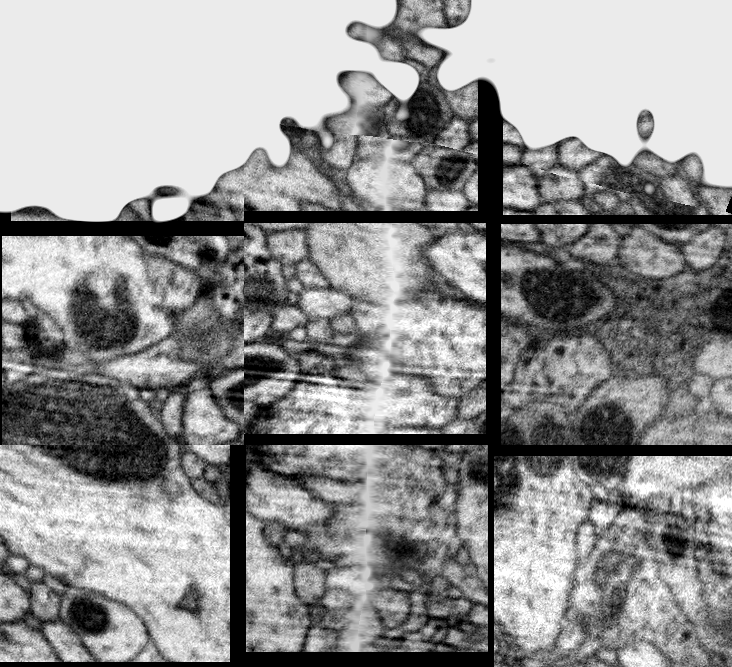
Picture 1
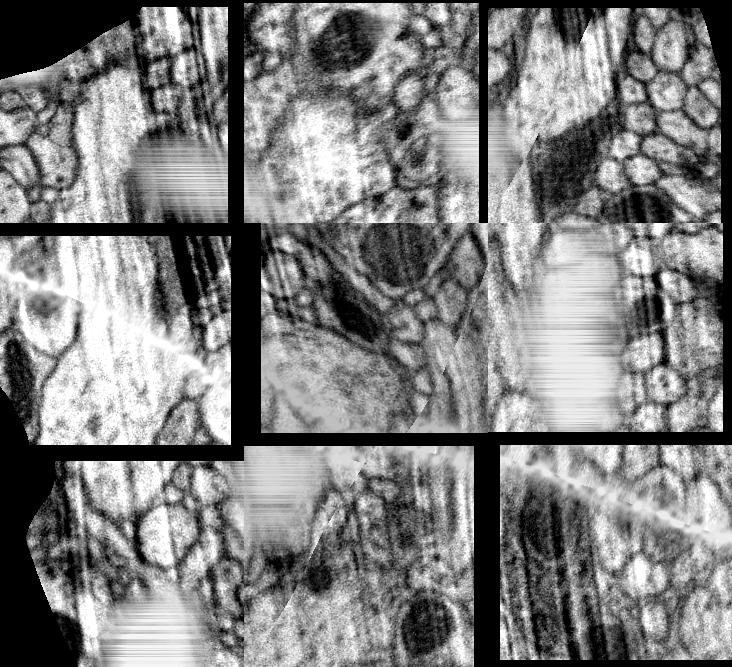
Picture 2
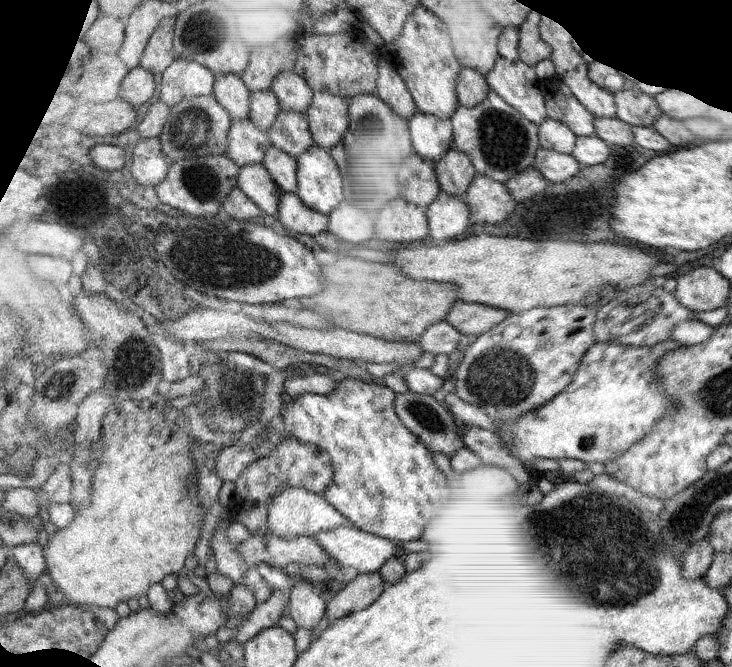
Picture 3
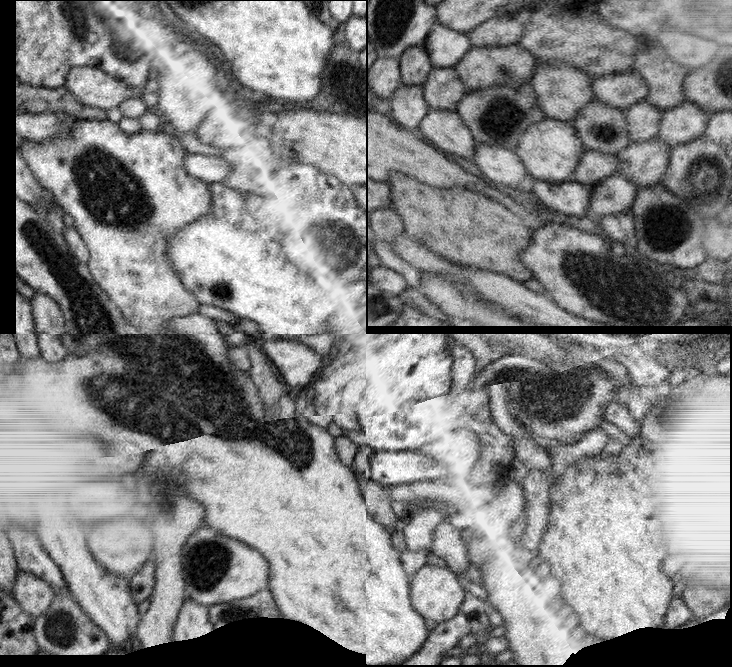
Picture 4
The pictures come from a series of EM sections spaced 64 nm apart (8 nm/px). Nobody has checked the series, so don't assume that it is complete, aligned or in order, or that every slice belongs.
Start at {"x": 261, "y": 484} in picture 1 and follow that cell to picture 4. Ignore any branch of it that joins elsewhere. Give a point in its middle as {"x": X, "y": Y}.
{"x": 388, "y": 468}

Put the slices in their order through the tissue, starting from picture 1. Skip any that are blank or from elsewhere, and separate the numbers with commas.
1, 2, 3, 4

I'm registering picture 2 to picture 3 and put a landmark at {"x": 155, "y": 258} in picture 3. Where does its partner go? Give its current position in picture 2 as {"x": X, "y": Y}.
{"x": 550, "y": 582}

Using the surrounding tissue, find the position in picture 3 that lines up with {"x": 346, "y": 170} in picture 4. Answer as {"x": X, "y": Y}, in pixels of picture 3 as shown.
{"x": 522, "y": 296}

